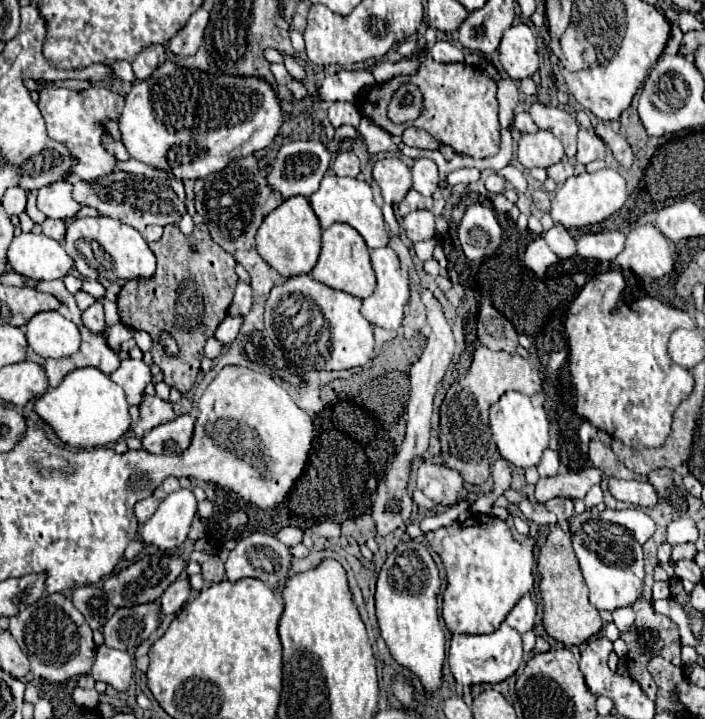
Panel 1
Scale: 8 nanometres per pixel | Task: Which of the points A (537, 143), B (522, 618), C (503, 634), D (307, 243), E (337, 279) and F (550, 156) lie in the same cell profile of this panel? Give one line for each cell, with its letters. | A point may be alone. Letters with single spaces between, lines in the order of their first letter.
A F
B
C
D
E

